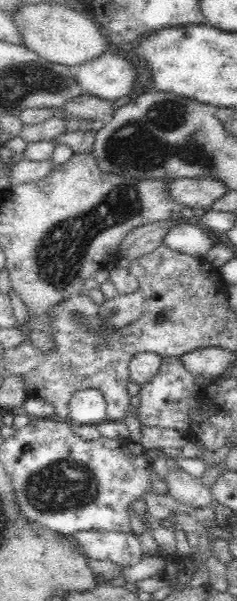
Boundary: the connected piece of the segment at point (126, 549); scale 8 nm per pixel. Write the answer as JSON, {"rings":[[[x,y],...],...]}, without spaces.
{"rings":[[[89,530],[74,533],[72,538],[87,558],[110,561],[124,568],[139,563],[144,556],[136,536],[133,532]]]}

